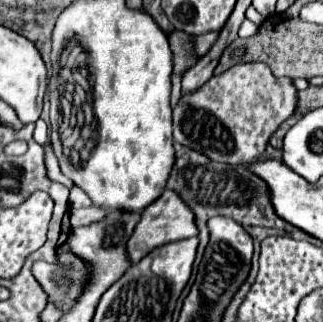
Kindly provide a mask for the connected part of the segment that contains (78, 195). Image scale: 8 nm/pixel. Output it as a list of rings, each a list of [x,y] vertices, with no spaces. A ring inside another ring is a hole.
[[[73,187],[73,189],[71,189],[69,201],[71,201],[71,207],[75,207],[75,209],[79,209],[79,207],[89,207],[89,205],[91,205],[91,199],[89,199],[79,187]]]

